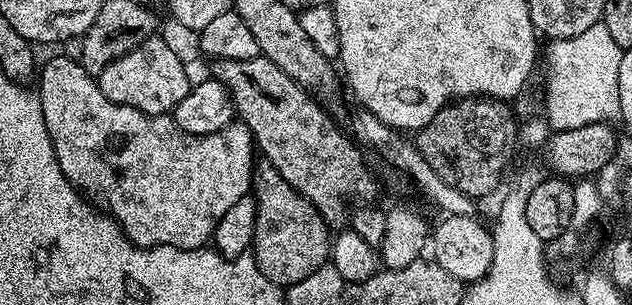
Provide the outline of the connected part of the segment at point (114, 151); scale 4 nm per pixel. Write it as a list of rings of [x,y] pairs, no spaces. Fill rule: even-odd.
[[[54,56],[46,65],[41,65],[40,75],[37,77],[38,88],[36,95],[42,104],[42,113],[46,129],[50,135],[50,141],[54,147],[54,153],[58,159],[60,170],[69,178],[75,188],[81,190],[95,205],[101,206],[108,213],[111,220],[122,229],[122,233],[134,244],[139,244],[141,248],[154,248],[158,244],[172,246],[173,248],[205,248],[211,243],[216,226],[240,198],[244,198],[251,191],[254,165],[256,163],[256,145],[254,138],[247,130],[245,124],[241,122],[231,122],[227,128],[222,128],[219,132],[213,132],[207,136],[197,136],[188,134],[174,125],[173,119],[169,115],[150,116],[147,112],[136,110],[132,106],[117,104],[108,99],[100,90],[97,79],[84,70],[84,66],[77,59],[70,56]]]

